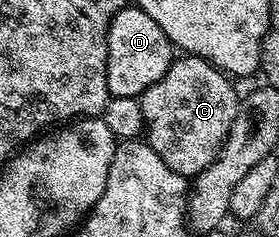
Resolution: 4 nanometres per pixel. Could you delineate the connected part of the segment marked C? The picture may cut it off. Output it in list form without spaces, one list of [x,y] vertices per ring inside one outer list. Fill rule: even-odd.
[[[183,54],[174,64],[141,95],[144,113],[145,142],[176,173],[193,177],[205,169],[218,156],[228,133],[236,110],[234,87],[223,72],[213,63],[199,55]]]

